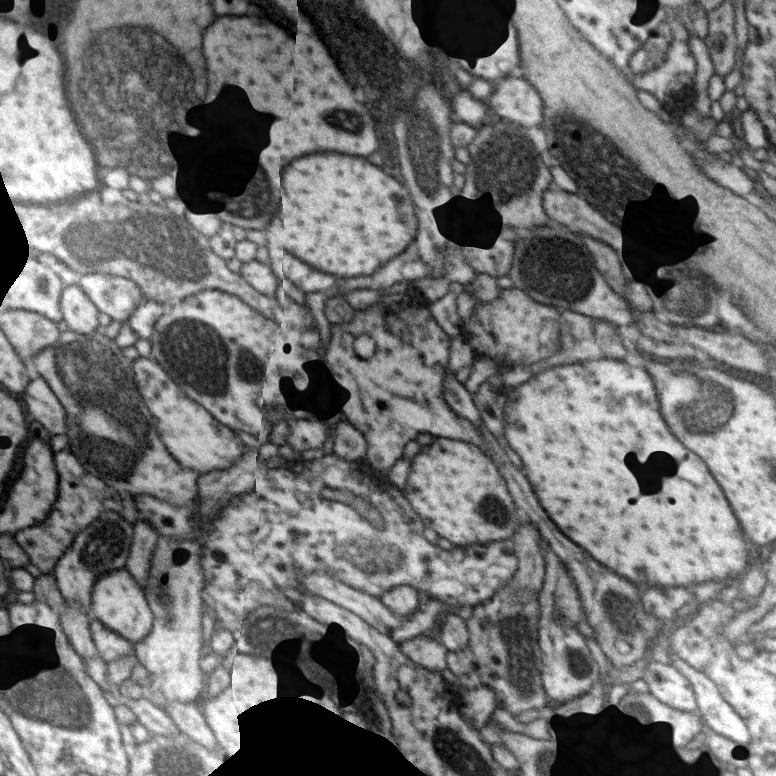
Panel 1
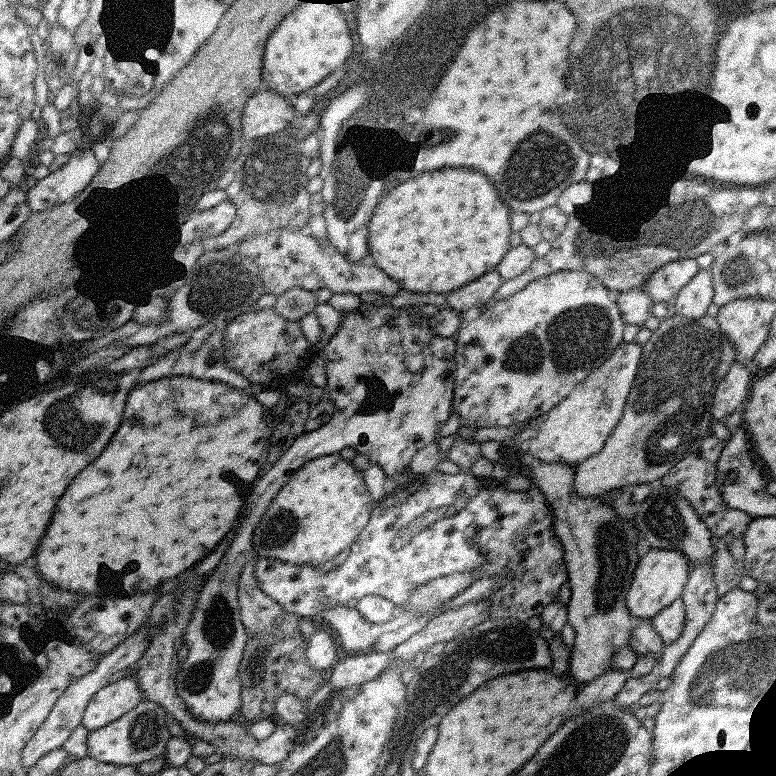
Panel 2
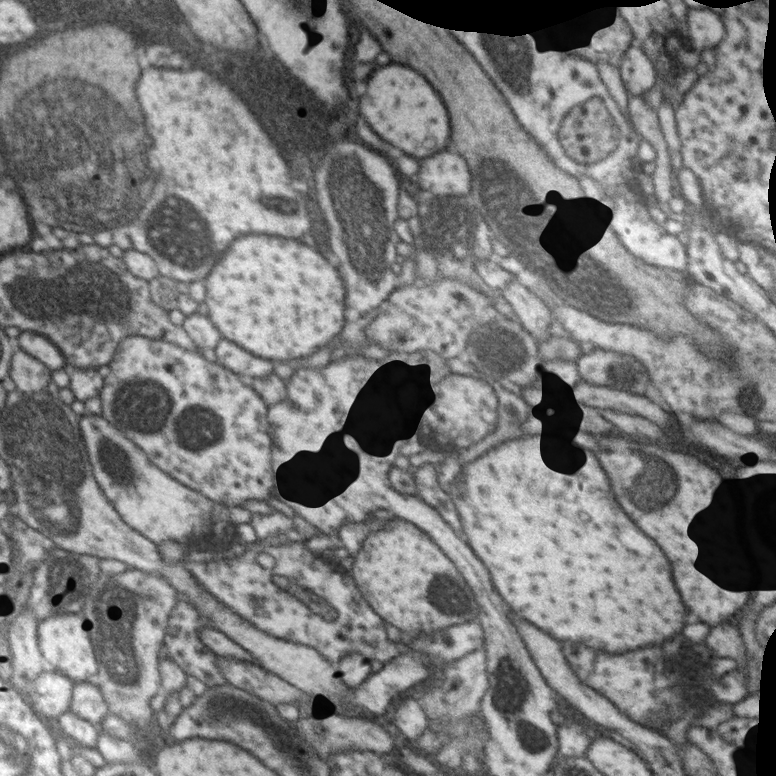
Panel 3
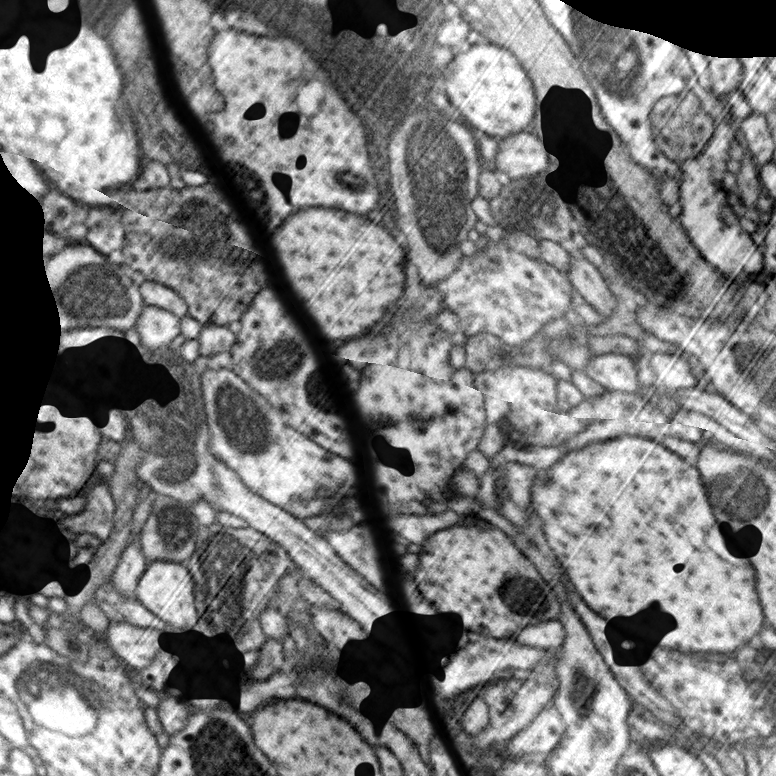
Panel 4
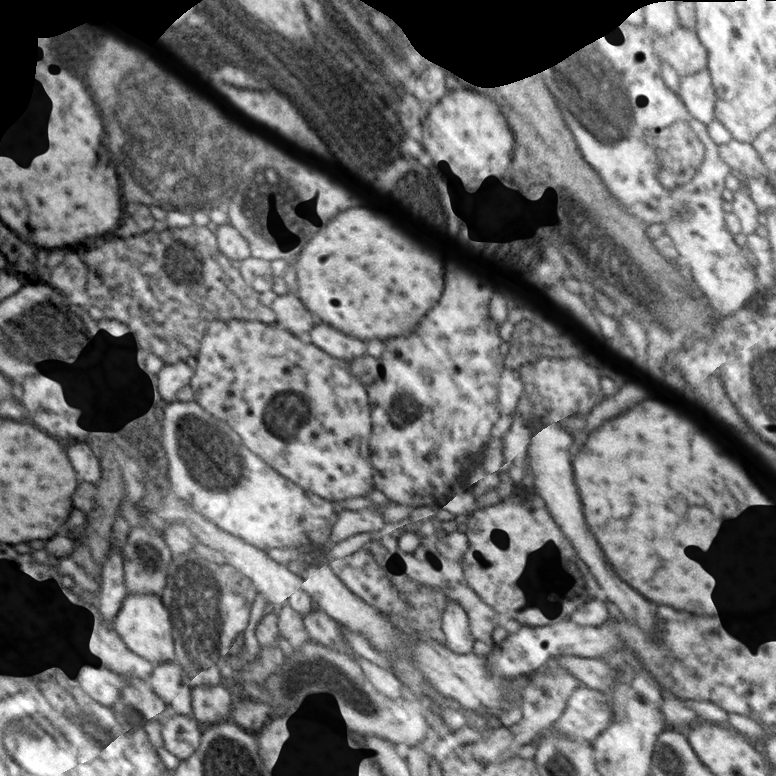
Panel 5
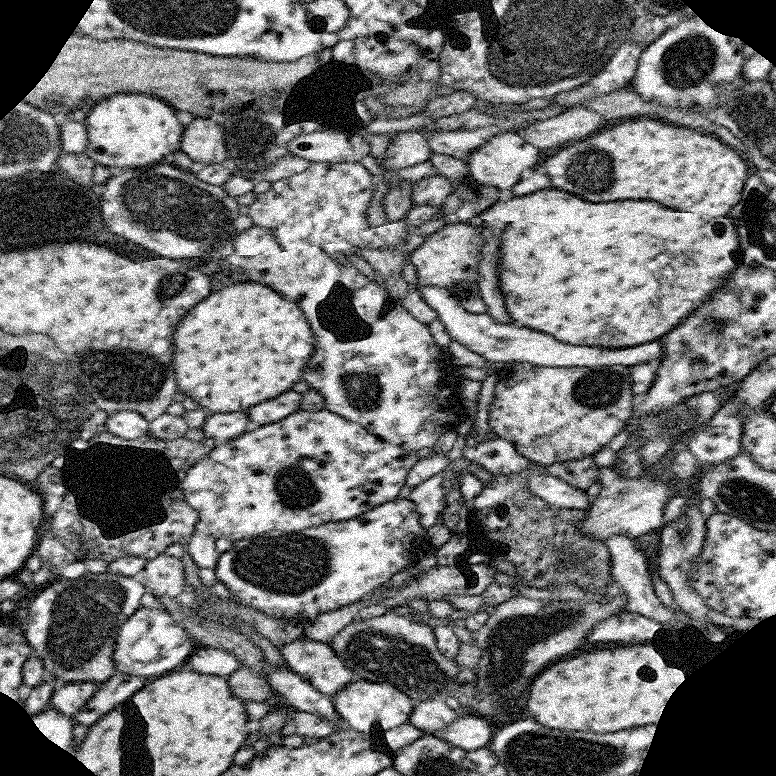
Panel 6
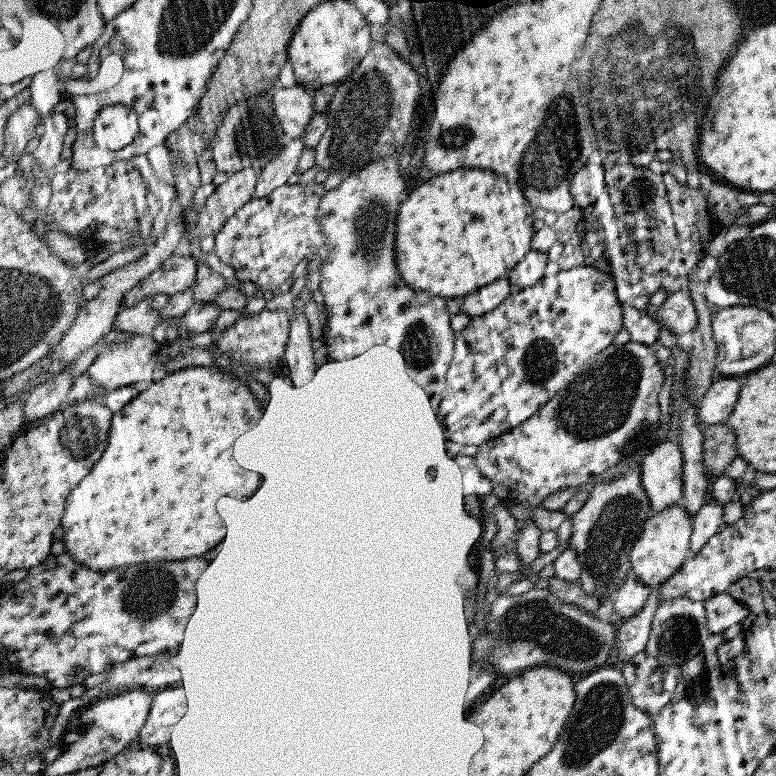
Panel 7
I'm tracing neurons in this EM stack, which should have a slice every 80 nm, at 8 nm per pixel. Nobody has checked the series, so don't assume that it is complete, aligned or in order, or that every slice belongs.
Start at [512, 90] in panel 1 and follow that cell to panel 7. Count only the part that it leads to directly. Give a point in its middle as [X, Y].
[293, 108]

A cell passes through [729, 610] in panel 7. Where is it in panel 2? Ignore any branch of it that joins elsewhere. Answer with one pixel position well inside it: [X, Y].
[668, 623]

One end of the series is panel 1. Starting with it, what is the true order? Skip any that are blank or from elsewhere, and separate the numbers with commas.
1, 2, 3, 4, 5, 6, 7

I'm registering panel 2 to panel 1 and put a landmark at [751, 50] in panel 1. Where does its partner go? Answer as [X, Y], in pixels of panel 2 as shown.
[25, 66]

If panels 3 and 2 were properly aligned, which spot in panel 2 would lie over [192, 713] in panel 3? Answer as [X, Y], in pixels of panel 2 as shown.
[537, 643]

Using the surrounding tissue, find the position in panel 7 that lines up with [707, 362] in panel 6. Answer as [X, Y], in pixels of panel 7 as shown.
[185, 611]

